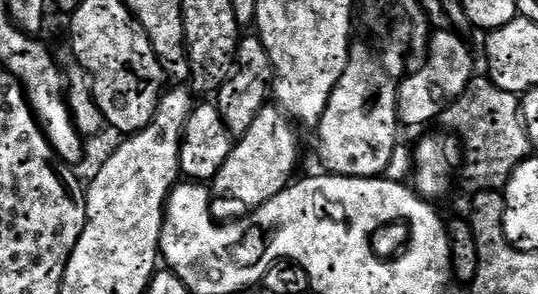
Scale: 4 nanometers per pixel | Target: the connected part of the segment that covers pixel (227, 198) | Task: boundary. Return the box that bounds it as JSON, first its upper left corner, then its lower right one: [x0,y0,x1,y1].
[212,104,300,220]

